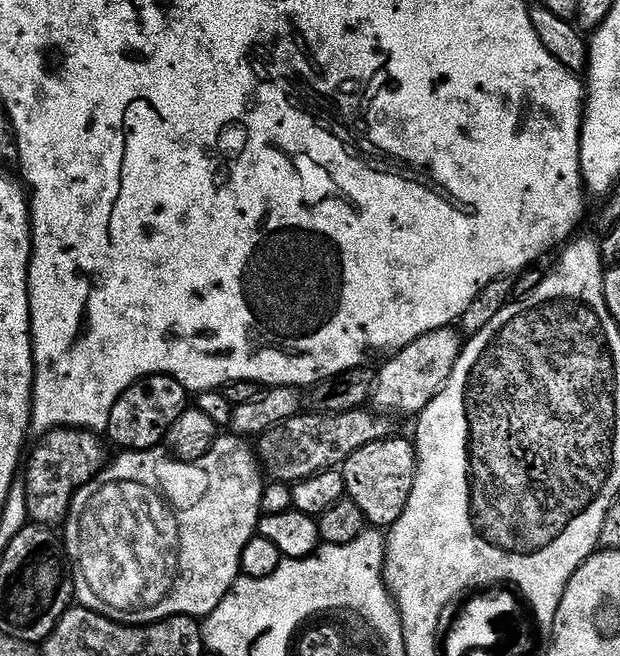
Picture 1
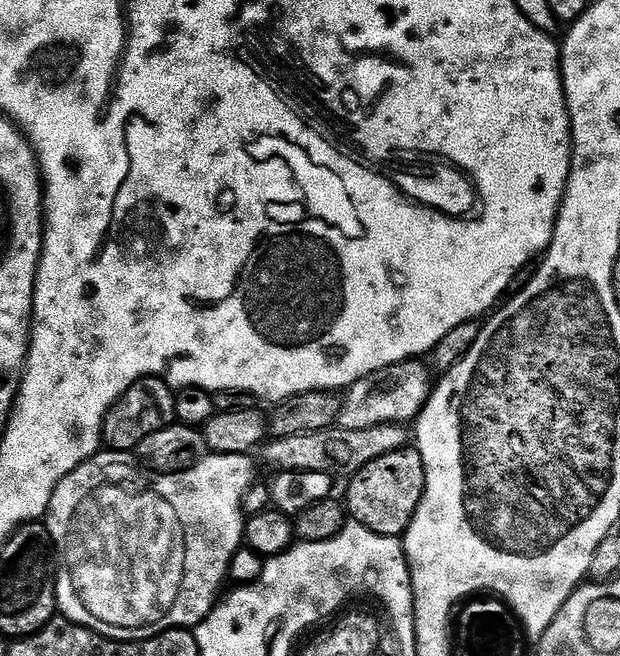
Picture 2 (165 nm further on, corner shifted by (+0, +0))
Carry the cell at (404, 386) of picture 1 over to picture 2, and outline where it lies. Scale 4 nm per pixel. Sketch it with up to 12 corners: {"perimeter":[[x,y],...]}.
{"perimeter":[[414,359],[343,393],[339,427],[415,421],[434,376]]}

